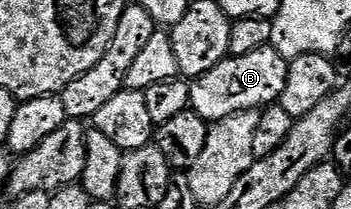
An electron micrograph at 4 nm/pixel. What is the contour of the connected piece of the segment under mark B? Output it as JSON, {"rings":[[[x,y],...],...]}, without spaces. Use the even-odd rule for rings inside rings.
{"rings":[[[272,45],[258,48],[246,56],[229,56],[220,61],[210,72],[191,83],[192,100],[190,109],[198,112],[208,123],[217,122],[234,112],[260,110],[279,103],[286,88],[289,59],[284,58]]]}

